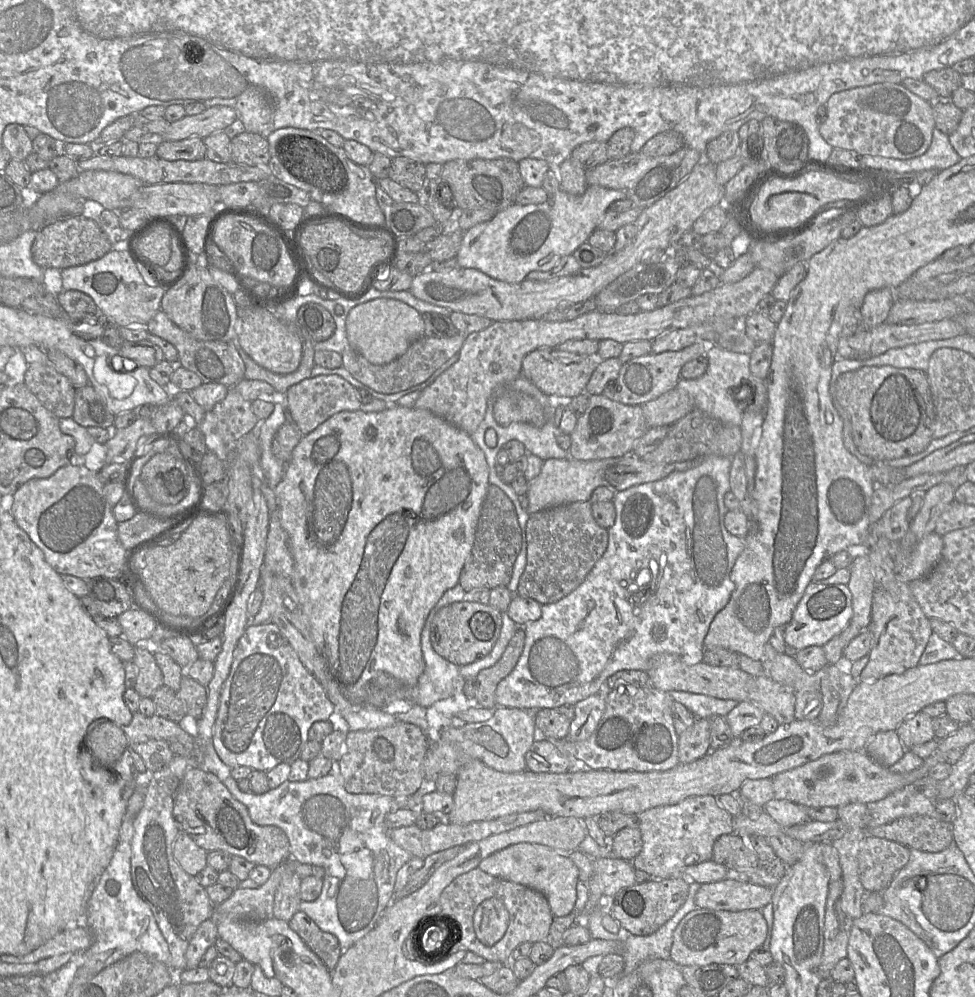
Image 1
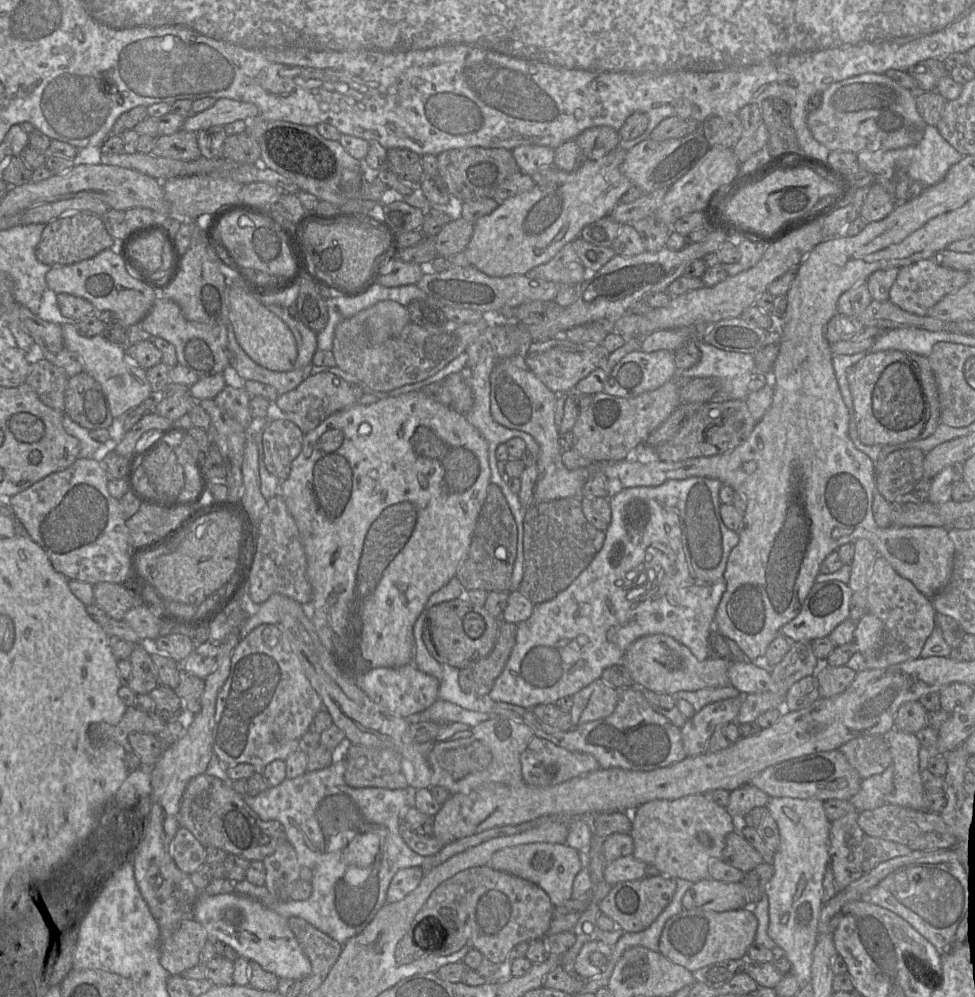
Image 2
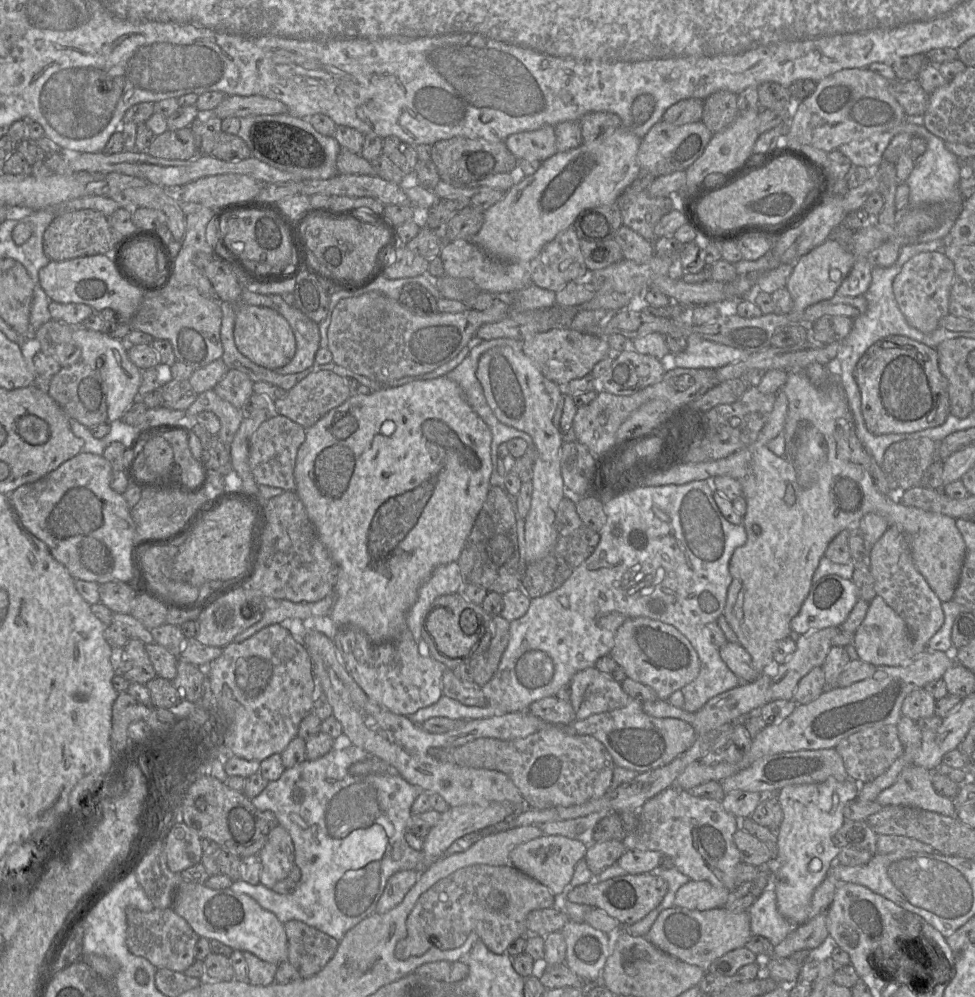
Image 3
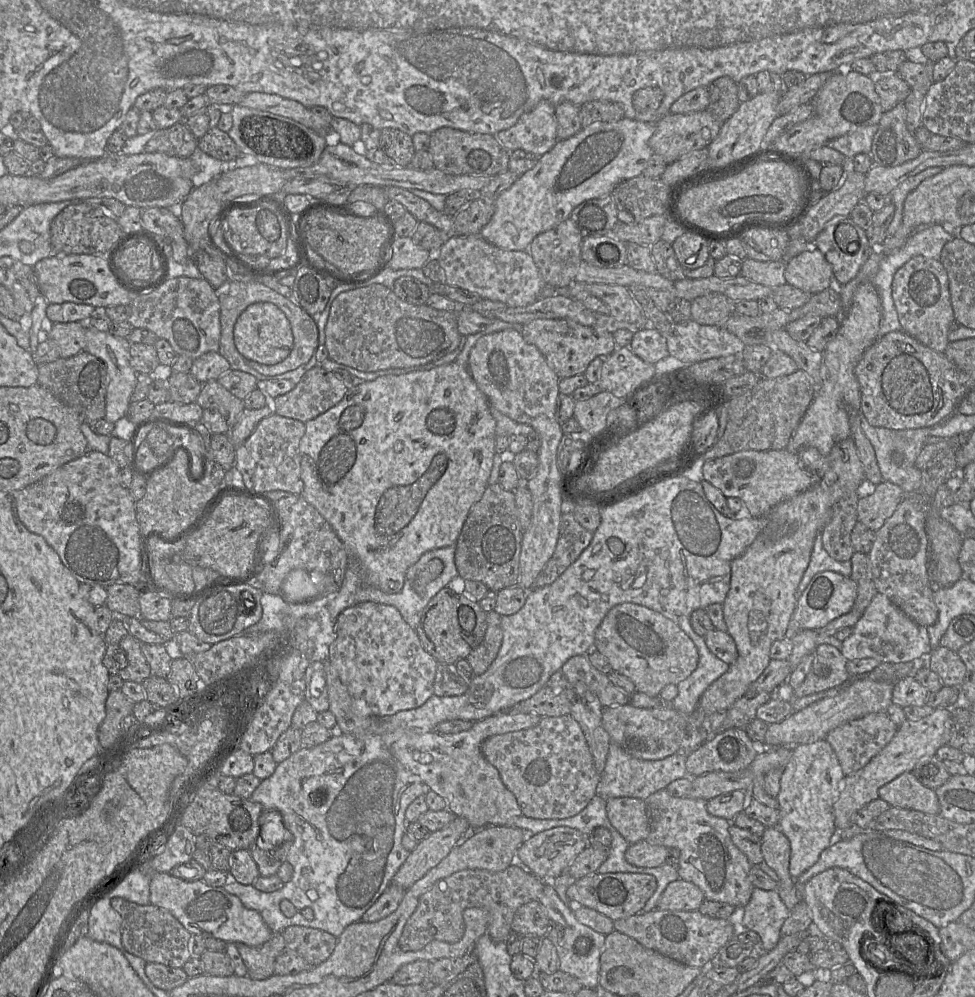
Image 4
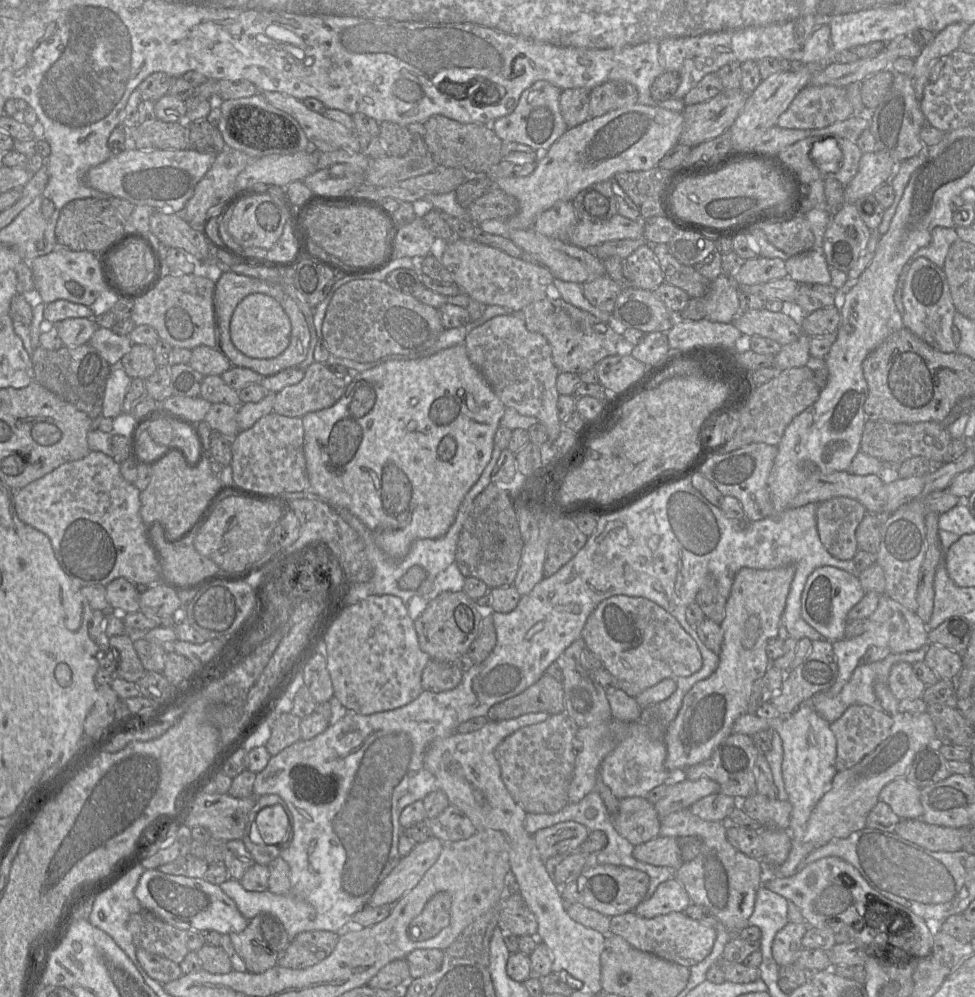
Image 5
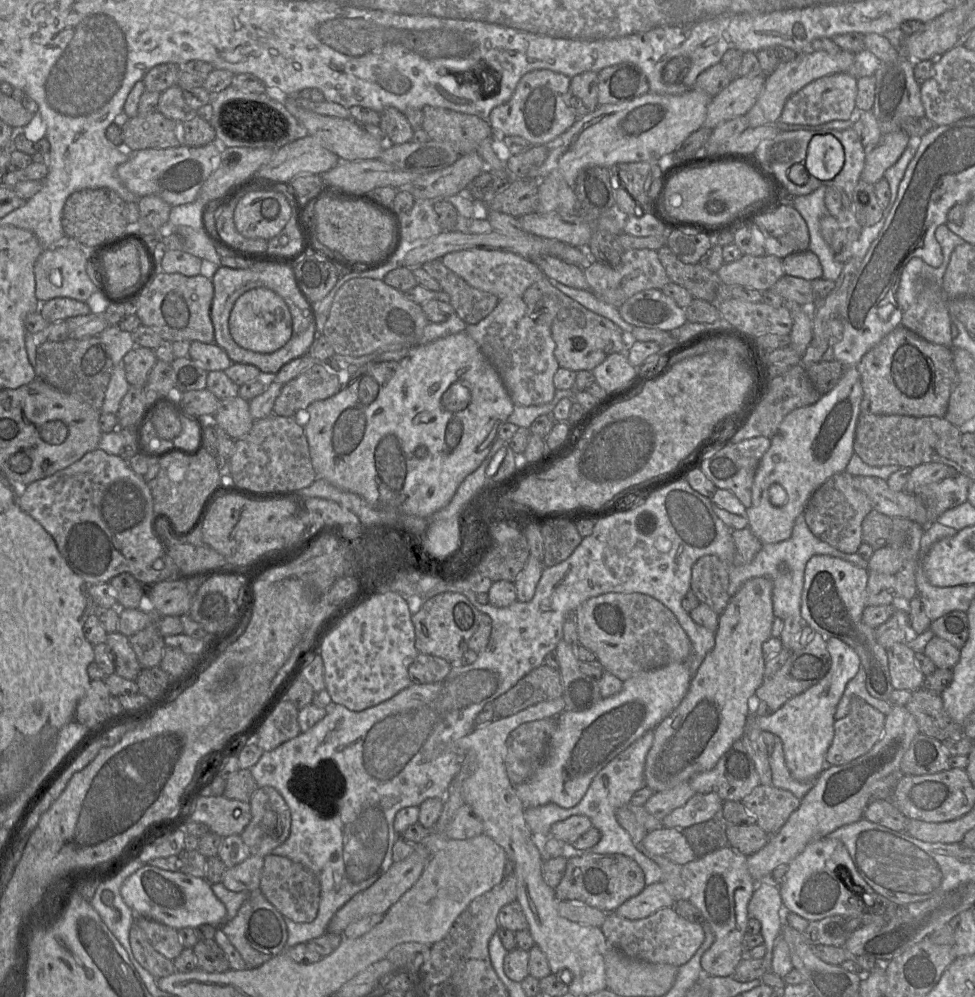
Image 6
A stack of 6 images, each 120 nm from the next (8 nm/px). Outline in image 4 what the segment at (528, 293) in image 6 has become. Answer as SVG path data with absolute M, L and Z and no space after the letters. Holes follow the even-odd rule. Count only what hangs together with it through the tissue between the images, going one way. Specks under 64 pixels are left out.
M536 319L523 324L522 327L524 340L539 349L559 378L584 374L596 357L612 354L616 344L613 333L601 328L584 326L570 319Z

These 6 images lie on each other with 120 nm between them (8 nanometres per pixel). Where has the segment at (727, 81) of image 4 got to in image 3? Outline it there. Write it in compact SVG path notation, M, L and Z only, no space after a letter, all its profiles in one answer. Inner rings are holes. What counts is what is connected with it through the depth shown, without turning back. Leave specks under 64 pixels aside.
M719 90L704 100L702 121L714 134L729 126L737 117L738 95L736 93Z

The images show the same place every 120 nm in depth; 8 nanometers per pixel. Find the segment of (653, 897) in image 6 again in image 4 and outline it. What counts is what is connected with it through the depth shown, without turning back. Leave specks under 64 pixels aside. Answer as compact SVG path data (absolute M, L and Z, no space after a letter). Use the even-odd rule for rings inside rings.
M678 879L667 885L658 900L656 909L696 911L705 900L704 893L699 887Z

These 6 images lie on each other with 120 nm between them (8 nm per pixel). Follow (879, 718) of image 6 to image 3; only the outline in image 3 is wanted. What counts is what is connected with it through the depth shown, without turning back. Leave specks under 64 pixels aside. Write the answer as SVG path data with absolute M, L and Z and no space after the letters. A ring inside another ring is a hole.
M883 725L855 732L842 739L835 747L843 759L850 779L864 784L882 775L904 754L904 746L898 736L896 725Z

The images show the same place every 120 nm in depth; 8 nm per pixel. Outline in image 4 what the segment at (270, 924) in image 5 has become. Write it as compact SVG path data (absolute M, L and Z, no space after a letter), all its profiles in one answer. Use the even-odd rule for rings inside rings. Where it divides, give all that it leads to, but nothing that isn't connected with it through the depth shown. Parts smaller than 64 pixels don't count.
M272 933L271 938L260 946L248 946L236 943L238 951L247 967L248 976L256 980L264 980L274 973L274 963L286 949L282 933Z

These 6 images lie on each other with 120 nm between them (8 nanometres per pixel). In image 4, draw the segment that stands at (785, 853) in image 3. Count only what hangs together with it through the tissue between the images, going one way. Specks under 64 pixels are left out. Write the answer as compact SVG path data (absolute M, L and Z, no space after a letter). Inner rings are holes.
M826 739L793 747L792 756L780 779L780 822L778 828L790 842L790 875L796 879L812 867L823 850L838 837L833 805L837 801L845 774L832 746Z

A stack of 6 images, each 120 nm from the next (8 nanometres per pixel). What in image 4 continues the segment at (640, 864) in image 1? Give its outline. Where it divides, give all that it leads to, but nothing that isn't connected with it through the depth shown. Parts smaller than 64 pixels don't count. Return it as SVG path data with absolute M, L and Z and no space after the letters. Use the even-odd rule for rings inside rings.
M666 789L653 793L644 801L650 820L650 832L645 841L680 850L681 855L676 866L680 879L699 887L706 900L744 908L754 889L750 880L753 865L733 844L729 834L731 821L709 814L706 800L673 797Z

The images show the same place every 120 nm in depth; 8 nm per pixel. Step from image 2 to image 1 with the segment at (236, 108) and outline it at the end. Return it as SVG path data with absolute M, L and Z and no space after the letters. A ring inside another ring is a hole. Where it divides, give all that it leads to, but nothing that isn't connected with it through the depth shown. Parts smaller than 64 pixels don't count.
M215 105L197 115L185 115L170 123L167 130L156 136L155 141L175 141L190 137L205 138L215 132L223 131L237 119L236 111L229 106Z

